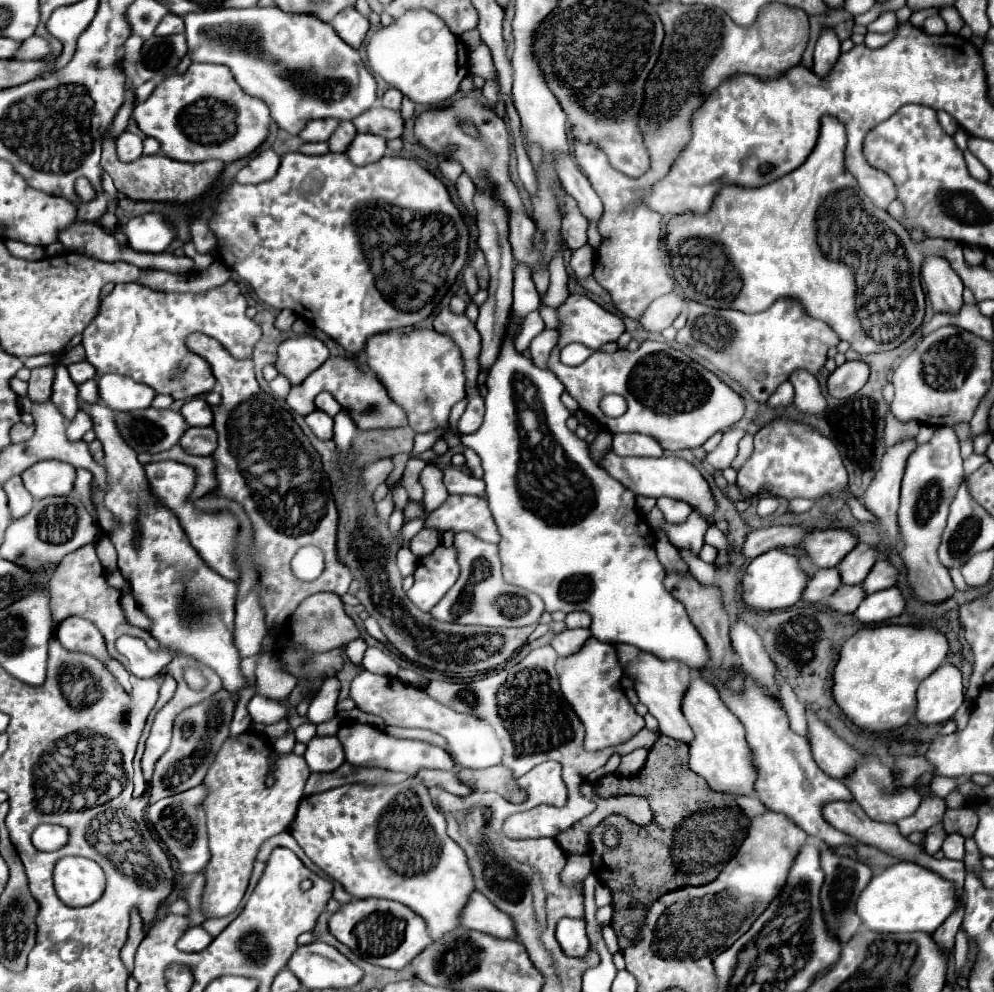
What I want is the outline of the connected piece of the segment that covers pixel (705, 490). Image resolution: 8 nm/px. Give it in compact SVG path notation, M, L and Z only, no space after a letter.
M609 452L601 462L601 468L605 468L613 478L617 478L623 486L633 490L639 496L651 496L651 498L681 498L683 502L689 502L689 506L705 520L711 520L717 508L717 502L713 498L713 492L707 484L707 480L699 474L699 470L689 464L687 460L679 456L661 456L661 458L619 458L615 452Z

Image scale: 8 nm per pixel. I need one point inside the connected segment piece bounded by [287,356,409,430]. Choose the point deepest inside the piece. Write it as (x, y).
(355, 387)

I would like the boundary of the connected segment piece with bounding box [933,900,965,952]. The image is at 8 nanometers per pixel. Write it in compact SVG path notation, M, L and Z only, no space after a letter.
M961 900L961 906L957 906L957 914L951 914L935 932L933 932L933 938L935 942L943 948L943 950L949 950L953 952L953 944L955 944L955 934L963 922L963 914L965 914L965 908L963 908L963 900Z

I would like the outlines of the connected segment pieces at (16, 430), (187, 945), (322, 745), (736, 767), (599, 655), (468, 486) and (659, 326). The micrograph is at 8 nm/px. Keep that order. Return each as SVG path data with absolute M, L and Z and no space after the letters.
M15 424L13 430L11 430L11 442L25 442L33 436L33 426L27 426L27 424Z
M195 926L195 928L189 928L179 940L177 940L177 948L185 952L201 952L203 948L207 948L207 944L211 942L213 938L201 930L201 926Z
M315 736L307 744L305 760L307 760L307 766L311 768L311 772L333 772L333 770L337 770L337 766L341 766L345 762L345 754L343 754L341 742L337 738Z
M701 676L693 678L683 698L683 712L695 734L695 740L689 746L689 768L695 774L703 776L709 788L715 792L751 796L755 792L753 786L757 780L757 768L753 766L753 752L749 750L749 744L745 740L743 724L723 704L715 686L711 686Z
M591 636L575 654L557 658L555 670L565 700L573 706L577 718L581 718L585 726L585 750L593 752L623 744L645 726L643 718L635 712L625 696L625 690L621 688L621 678L625 676L625 670L617 658L615 646L599 642Z
M449 466L443 470L445 486L449 494L475 494L475 496L485 496L485 482L481 478L475 478L455 466Z
M669 292L649 304L645 314L641 314L639 322L649 332L663 332L673 324L673 320L679 316L679 312L685 306L685 298L677 296L675 292Z

